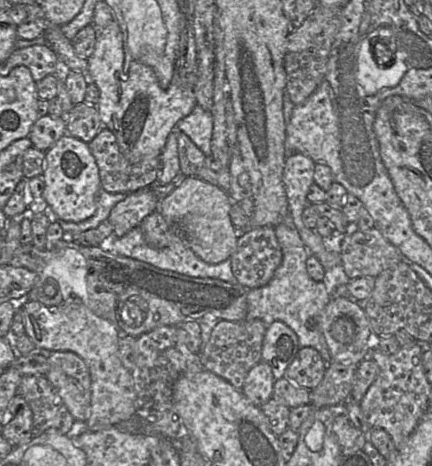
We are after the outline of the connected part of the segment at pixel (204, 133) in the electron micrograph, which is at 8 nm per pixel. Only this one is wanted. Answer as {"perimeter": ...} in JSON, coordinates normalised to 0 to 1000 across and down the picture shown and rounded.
{"perimeter":[[[454,225],[438,247],[410,264],[407,279],[433,290],[475,335],[488,337],[488,298],[493,288],[493,249],[488,238],[475,238],[468,230]]]}

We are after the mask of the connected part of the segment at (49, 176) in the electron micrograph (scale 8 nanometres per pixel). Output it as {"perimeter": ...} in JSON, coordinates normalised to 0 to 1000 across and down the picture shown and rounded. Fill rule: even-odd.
{"perimeter":[[[157,288],[132,300],[104,326],[100,423],[132,472],[190,476],[222,453],[222,427],[234,408],[227,356],[204,309]]]}

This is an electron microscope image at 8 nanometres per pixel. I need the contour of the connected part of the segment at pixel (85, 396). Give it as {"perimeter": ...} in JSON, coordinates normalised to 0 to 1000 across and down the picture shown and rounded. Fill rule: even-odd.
{"perimeter":[[[171,755],[109,758],[113,796],[104,805],[183,921],[194,921],[208,891],[211,813],[194,773]]]}

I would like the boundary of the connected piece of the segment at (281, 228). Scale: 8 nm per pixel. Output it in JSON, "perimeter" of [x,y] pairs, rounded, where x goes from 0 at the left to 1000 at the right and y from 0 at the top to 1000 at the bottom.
{"perimeter":[[[671,461],[637,487],[637,502],[653,534],[653,564],[613,614],[574,624],[569,687],[600,685],[618,700],[637,689],[655,691],[688,719],[694,747],[727,747],[759,781],[769,777],[764,755],[745,712],[725,700],[722,682],[755,659],[769,637],[745,603],[731,605],[713,590],[708,560],[718,541]]]}

